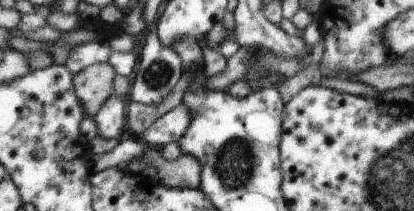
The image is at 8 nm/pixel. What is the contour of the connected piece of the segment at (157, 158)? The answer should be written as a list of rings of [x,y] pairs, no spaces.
[[[148,145],[140,158],[130,161],[125,171],[145,174],[147,168],[155,168],[153,178],[171,189],[197,189],[200,186],[202,165],[193,156],[182,155],[178,160],[166,160],[157,148]]]

